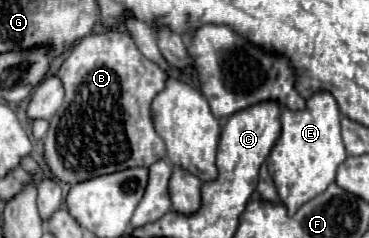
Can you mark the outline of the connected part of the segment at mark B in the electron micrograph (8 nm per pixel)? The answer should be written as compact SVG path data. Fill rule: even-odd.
M108 30L104 34L90 34L82 38L60 66L58 78L66 88L66 98L54 114L52 126L48 128L44 140L44 156L54 178L66 184L76 184L132 166L148 168L154 162L166 158L166 146L150 120L150 102L164 88L168 74L160 66L154 66L154 62L148 58L142 58L142 52L138 46L134 46L130 34Z

